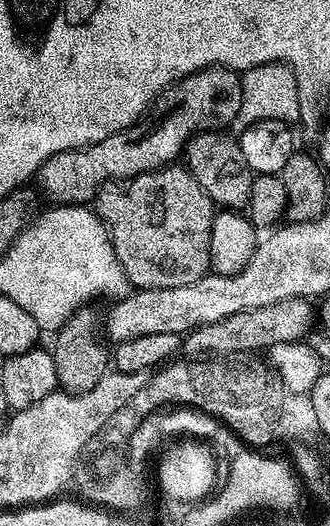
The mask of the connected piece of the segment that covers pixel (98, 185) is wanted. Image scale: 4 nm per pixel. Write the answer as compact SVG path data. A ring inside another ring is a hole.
M212 65L208 69L199 69L181 81L174 81L155 101L152 102L147 113L136 124L120 133L110 135L93 145L86 145L71 153L56 153L44 160L40 168L38 182L40 189L49 197L50 202L57 206L81 205L91 202L100 189L109 183L123 183L129 177L137 177L149 173L152 169L163 169L177 160L176 156L185 152L186 146L197 133L209 131L224 131L229 128L238 115L238 107L242 107L242 87L240 73L225 69L223 65Z

